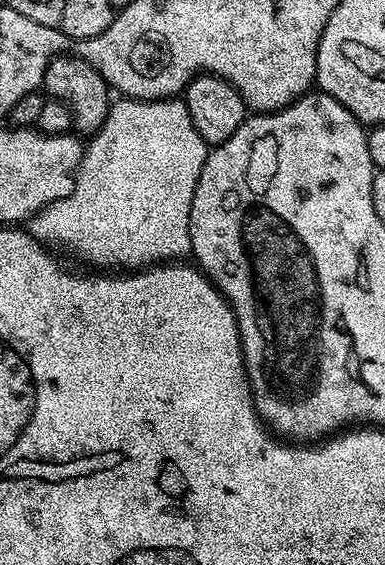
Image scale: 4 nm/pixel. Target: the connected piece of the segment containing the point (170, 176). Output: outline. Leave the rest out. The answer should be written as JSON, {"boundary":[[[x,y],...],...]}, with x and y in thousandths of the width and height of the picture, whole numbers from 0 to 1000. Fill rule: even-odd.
{"boundary":[[[325,172],[309,173],[304,179],[288,181],[286,196],[278,200],[278,211],[270,214],[268,221],[252,234],[239,239],[231,248],[229,258],[216,265],[213,271],[213,288],[200,299],[192,312],[192,333],[187,342],[177,342],[177,349],[166,349],[156,356],[143,359],[130,359],[114,370],[104,370],[96,377],[86,381],[81,388],[73,389],[73,407],[91,423],[101,423],[122,439],[148,441],[153,446],[174,444],[182,451],[195,451],[203,458],[216,458],[223,465],[236,465],[236,474],[244,476],[377,476],[384,473],[397,473],[403,469],[429,469],[444,462],[473,462],[496,450],[494,441],[494,379],[499,377],[499,349],[509,342],[509,320],[519,320],[519,299],[530,299],[530,285],[540,273],[540,255],[530,250],[530,242],[519,242],[519,235],[509,235],[509,221],[499,221],[499,200],[488,200],[488,186],[483,184],[481,173],[455,172],[449,175],[332,175]]]}

